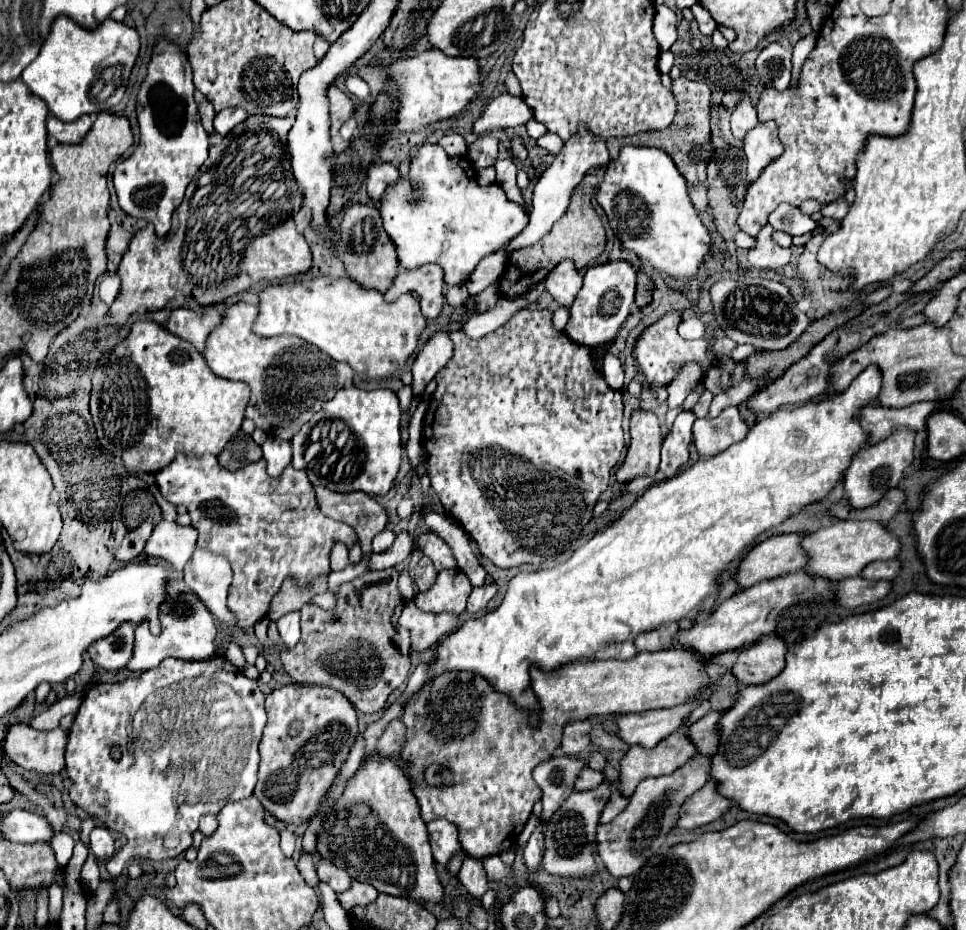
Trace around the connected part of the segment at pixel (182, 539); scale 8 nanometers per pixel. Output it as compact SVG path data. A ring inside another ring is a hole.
M160 520L144 546L144 554L162 558L174 564L174 570L182 570L184 564L190 560L194 548L196 530L192 526L180 526L178 522Z

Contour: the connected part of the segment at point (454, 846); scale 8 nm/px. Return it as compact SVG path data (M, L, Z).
M448 820L428 822L428 834L432 844L432 854L438 864L448 864L448 860L460 850L458 830Z

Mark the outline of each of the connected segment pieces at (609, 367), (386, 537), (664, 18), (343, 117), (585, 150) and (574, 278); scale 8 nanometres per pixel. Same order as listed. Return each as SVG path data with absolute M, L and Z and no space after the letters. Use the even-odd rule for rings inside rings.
M606 354L602 372L604 372L604 378L606 378L608 386L612 386L616 390L622 388L622 384L624 384L624 368L622 368L622 360L618 356Z
M382 530L374 540L372 540L372 550L374 552L384 552L388 546L392 546L396 534L390 532L390 530Z
M666 4L656 6L654 36L658 40L660 50L670 50L670 46L676 42L676 14Z
M330 88L326 94L328 94L328 102L330 102L330 122L332 122L330 134L334 136L334 134L338 134L340 126L354 114L356 106L348 98L348 94L338 88Z
M580 124L578 130L576 130L576 134L572 134L570 140L564 142L562 152L554 158L554 162L548 166L548 170L542 174L542 178L534 186L530 222L510 242L510 250L508 252L516 250L516 248L530 246L530 244L536 244L544 234L548 234L548 230L554 226L554 222L566 212L566 206L568 206L570 196L572 196L572 190L580 184L580 180L588 174L588 170L594 168L594 166L606 166L606 164L608 164L608 148L606 148L606 142L600 136L592 134L586 124Z
M564 260L546 276L544 286L558 304L570 308L582 288L582 274L574 268L572 262Z

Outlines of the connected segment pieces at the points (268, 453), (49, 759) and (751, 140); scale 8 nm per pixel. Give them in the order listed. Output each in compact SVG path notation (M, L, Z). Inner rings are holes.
M268 438L262 444L264 450L264 458L268 462L268 474L270 476L278 476L292 460L292 448L288 440L280 440L280 438Z
M14 722L4 736L2 752L8 760L26 770L58 774L64 770L66 740L68 732L62 728L38 732L24 722Z
M766 122L758 124L744 136L744 154L746 154L746 184L750 186L760 178L764 168L780 158L784 152L782 142L778 140L778 130L776 122Z

